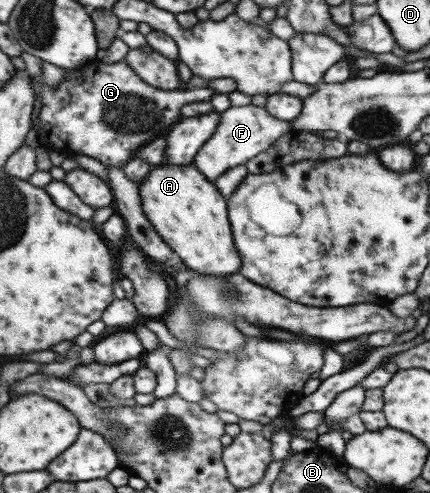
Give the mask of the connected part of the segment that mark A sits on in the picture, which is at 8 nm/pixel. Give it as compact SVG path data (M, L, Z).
M191 164L153 166L138 183L138 194L149 224L183 265L201 275L224 276L238 272L240 259L233 247L225 198L197 168Z

